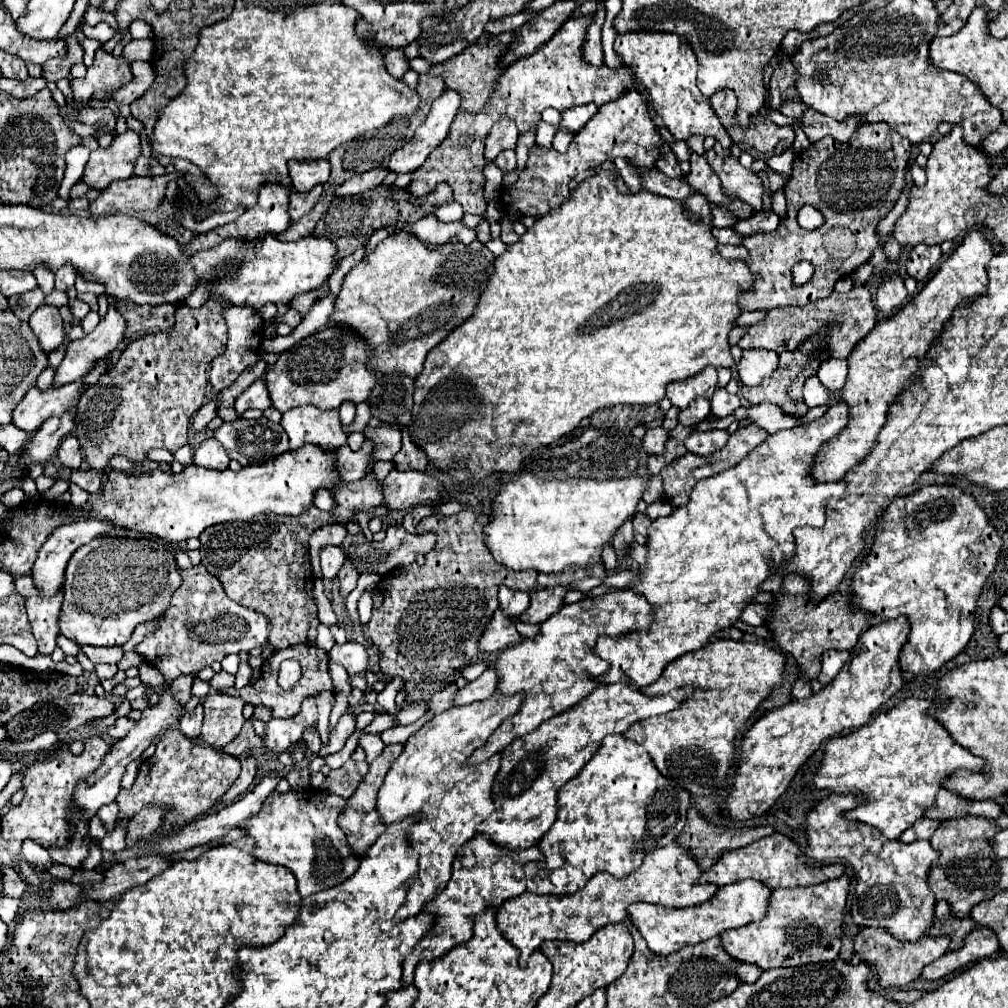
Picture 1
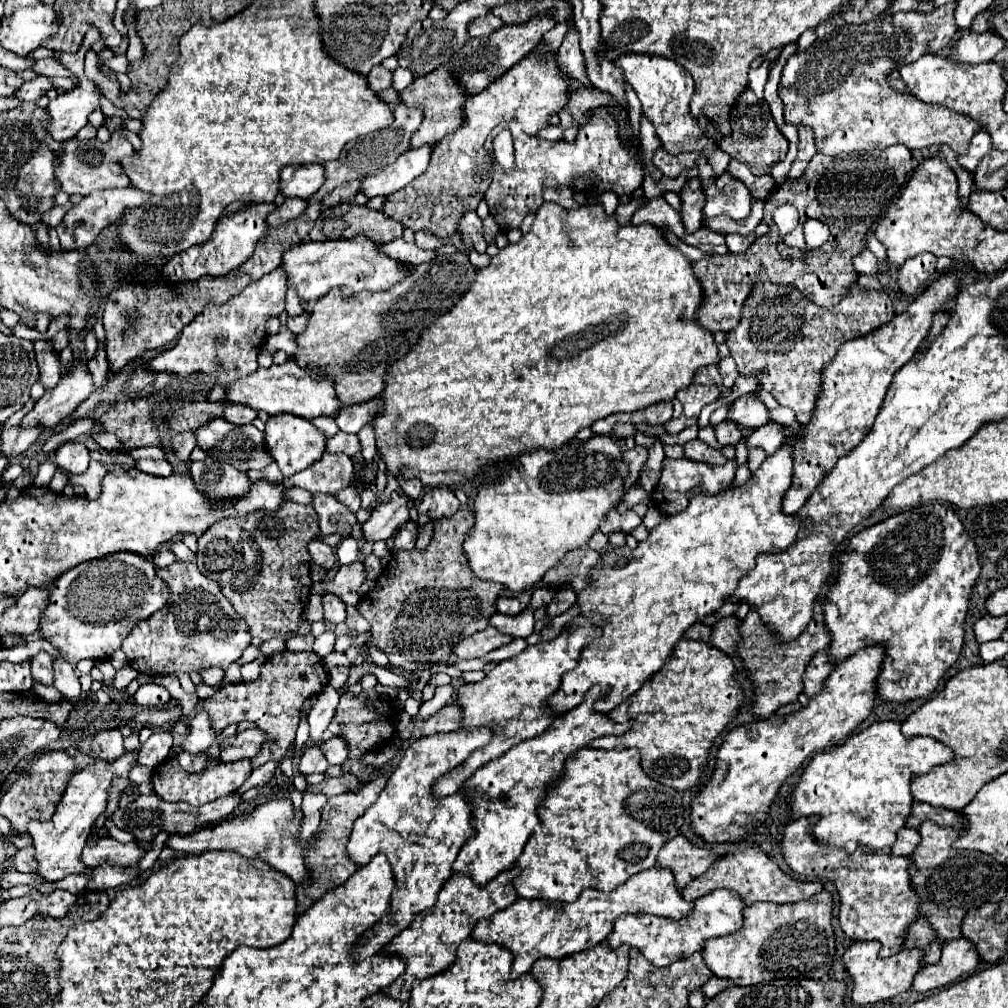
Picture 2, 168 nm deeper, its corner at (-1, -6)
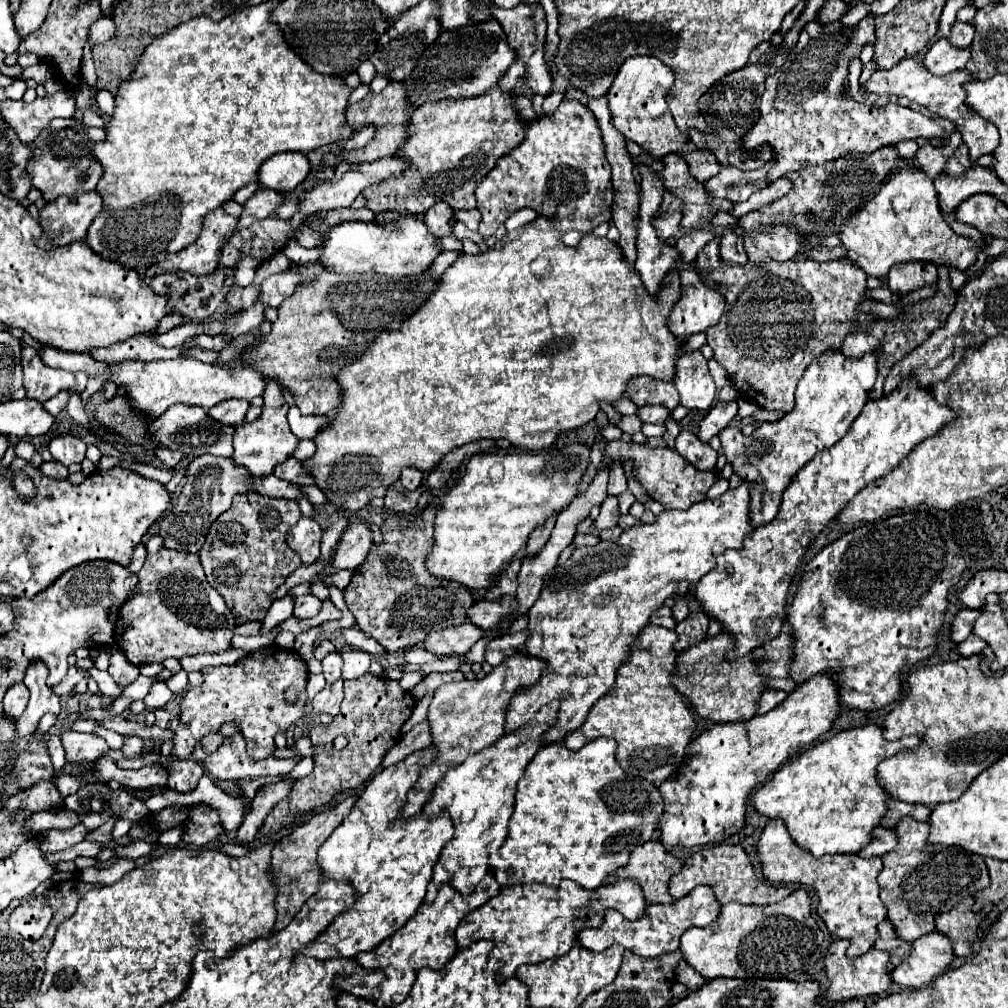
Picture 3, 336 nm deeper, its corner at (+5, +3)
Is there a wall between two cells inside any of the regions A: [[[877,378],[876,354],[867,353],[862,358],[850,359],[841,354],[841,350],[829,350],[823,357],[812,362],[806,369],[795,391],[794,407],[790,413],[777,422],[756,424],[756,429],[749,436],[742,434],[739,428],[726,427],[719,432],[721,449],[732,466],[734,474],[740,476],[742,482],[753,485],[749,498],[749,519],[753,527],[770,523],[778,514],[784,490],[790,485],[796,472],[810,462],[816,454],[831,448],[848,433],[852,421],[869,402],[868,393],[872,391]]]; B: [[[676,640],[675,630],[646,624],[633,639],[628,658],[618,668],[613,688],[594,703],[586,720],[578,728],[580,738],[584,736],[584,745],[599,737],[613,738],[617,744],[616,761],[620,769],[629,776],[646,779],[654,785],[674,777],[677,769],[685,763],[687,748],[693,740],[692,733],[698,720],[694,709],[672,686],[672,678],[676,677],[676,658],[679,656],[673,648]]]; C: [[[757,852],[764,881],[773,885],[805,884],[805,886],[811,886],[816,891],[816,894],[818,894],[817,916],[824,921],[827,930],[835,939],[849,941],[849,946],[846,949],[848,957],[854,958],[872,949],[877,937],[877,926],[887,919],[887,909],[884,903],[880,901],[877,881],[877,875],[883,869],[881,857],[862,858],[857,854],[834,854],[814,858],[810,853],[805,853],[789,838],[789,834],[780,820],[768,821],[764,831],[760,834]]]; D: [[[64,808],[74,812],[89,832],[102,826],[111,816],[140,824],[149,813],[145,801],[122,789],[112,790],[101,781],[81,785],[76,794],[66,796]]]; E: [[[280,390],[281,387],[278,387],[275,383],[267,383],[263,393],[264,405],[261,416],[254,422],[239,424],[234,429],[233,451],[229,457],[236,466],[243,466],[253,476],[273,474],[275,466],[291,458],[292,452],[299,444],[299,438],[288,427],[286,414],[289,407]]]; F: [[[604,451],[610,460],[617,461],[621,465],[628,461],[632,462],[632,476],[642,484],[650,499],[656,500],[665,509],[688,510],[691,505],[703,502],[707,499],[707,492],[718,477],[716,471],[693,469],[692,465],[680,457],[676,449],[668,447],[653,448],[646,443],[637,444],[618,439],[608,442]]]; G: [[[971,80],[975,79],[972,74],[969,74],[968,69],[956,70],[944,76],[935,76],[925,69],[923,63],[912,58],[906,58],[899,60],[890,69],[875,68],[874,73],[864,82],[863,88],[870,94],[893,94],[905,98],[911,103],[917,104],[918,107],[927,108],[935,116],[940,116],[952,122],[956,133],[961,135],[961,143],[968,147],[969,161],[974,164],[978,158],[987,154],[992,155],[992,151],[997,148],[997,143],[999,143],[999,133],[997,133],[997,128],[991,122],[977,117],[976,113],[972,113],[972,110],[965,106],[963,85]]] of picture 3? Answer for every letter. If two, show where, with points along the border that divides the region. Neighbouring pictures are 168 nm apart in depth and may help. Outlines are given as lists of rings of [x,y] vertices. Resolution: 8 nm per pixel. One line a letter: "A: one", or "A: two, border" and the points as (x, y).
A: one
B: one
C: one
D: one
E: one
F: one
G: one

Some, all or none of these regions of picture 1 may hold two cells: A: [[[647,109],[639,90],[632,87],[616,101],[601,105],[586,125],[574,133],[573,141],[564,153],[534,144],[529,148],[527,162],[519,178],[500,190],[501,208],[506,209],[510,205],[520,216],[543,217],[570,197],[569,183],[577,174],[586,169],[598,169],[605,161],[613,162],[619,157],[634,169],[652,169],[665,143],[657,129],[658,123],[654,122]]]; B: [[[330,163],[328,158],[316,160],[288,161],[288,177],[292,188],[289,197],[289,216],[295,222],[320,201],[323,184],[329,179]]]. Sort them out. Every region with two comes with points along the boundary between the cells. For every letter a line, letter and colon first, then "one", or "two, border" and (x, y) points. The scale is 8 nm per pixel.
A: one
B: two, border (321, 186), (317, 184), (304, 192), (291, 191)

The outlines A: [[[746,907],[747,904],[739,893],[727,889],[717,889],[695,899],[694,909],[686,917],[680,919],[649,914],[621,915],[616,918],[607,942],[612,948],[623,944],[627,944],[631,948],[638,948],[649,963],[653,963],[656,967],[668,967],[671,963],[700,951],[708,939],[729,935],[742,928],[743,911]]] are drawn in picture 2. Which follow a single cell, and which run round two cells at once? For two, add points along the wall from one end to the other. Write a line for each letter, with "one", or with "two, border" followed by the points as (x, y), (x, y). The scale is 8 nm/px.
A: one

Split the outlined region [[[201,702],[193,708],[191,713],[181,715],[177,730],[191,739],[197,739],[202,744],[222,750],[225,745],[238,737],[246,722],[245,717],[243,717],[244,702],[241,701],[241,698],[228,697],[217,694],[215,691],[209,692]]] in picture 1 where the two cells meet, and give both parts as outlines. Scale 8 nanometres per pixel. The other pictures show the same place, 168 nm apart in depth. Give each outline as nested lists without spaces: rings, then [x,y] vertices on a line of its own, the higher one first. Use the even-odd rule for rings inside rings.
[[[212,691],[201,700],[204,710],[204,719],[200,743],[222,750],[231,743],[241,732],[244,725],[244,702],[238,697],[228,697]]]
[[[202,704],[193,708],[191,713],[181,715],[181,718],[177,724],[177,730],[181,731],[183,735],[190,737],[191,739],[198,739],[201,734],[201,726],[204,719],[204,710]]]

